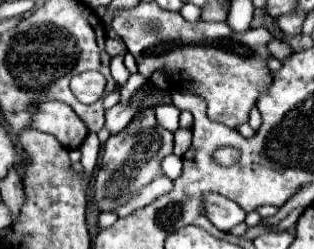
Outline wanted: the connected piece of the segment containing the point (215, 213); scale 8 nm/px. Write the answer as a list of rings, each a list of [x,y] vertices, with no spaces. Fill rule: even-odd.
[[[214,192],[204,196],[204,212],[206,212],[206,218],[218,230],[224,230],[224,232],[230,230],[232,226],[244,222],[244,218],[246,218],[246,212],[240,206],[236,206],[226,196],[220,196]]]

